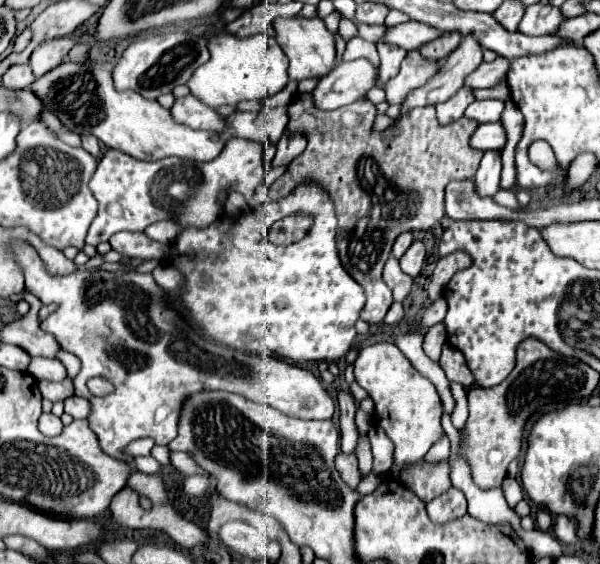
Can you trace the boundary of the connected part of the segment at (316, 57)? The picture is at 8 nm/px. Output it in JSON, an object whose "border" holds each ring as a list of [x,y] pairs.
{"border":[[[288,18],[276,22],[276,42],[284,50],[290,60],[288,76],[290,80],[306,80],[306,78],[324,78],[336,66],[336,42],[334,36],[326,30],[320,18]]]}

